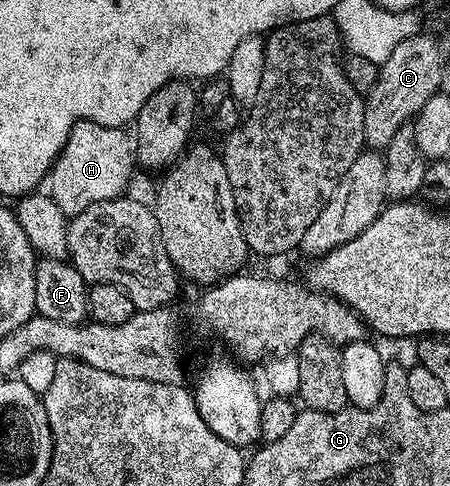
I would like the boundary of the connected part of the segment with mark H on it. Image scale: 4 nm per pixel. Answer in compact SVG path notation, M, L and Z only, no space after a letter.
M77 122L48 175L48 193L63 214L73 216L97 202L121 198L127 193L130 172L136 168L136 150L125 129Z

